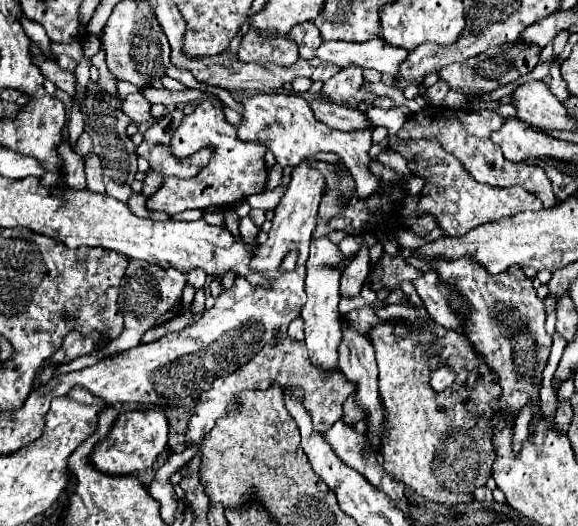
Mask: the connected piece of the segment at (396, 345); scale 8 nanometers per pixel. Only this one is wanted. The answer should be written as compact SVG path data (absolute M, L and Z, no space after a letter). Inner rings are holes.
M414 321L410 325L412 335L406 339L398 339L390 331L390 325L378 325L374 331L370 331L370 341L376 349L380 371L378 389L382 391L386 413L390 415L390 439L386 439L384 447L384 469L394 477L394 481L406 485L410 491L422 495L428 501L454 509L474 501L474 491L484 487L492 477L492 465L496 461L492 419L498 415L496 405L500 403L502 387L498 383L498 375L488 367L484 357L474 351L474 345L466 335L458 335L454 331L446 331L442 325L424 321ZM438 363L450 363L450 367L458 371L458 379L452 383L452 387L440 393L430 387L430 371L438 367Z

